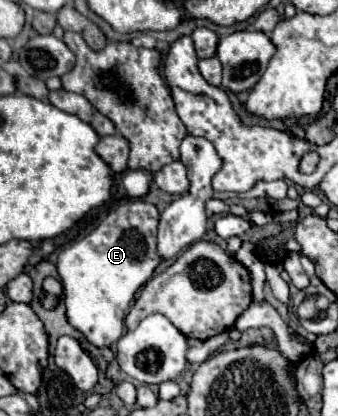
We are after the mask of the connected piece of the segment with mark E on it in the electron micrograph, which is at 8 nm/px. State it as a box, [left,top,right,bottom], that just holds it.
[56,200,162,348]

